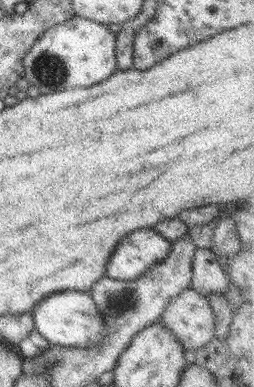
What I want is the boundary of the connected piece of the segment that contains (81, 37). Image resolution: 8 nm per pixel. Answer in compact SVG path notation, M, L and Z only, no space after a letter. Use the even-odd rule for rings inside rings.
M74 16L64 23L59 23L49 27L27 51L22 59L24 68L24 78L29 85L37 87L39 93L53 93L61 89L71 89L71 87L91 87L93 83L99 83L107 79L116 70L115 59L115 37L105 24L96 23L89 19L82 19Z

